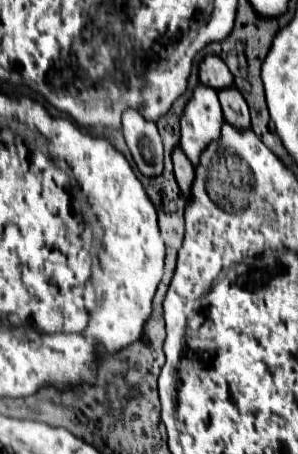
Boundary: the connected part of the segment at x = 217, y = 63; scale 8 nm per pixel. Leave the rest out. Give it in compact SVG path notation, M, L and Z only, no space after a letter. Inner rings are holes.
M207 55L199 63L199 81L203 85L219 91L219 89L225 89L225 87L233 85L233 75L229 73L227 65L217 55Z

